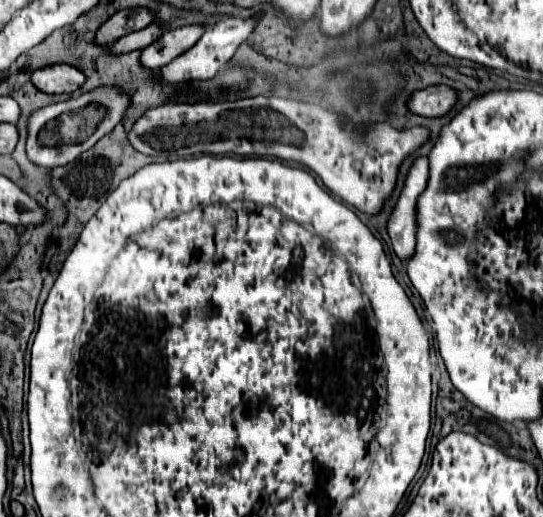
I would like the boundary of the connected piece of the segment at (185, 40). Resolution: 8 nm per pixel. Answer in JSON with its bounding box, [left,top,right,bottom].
[139,25,203,69]

